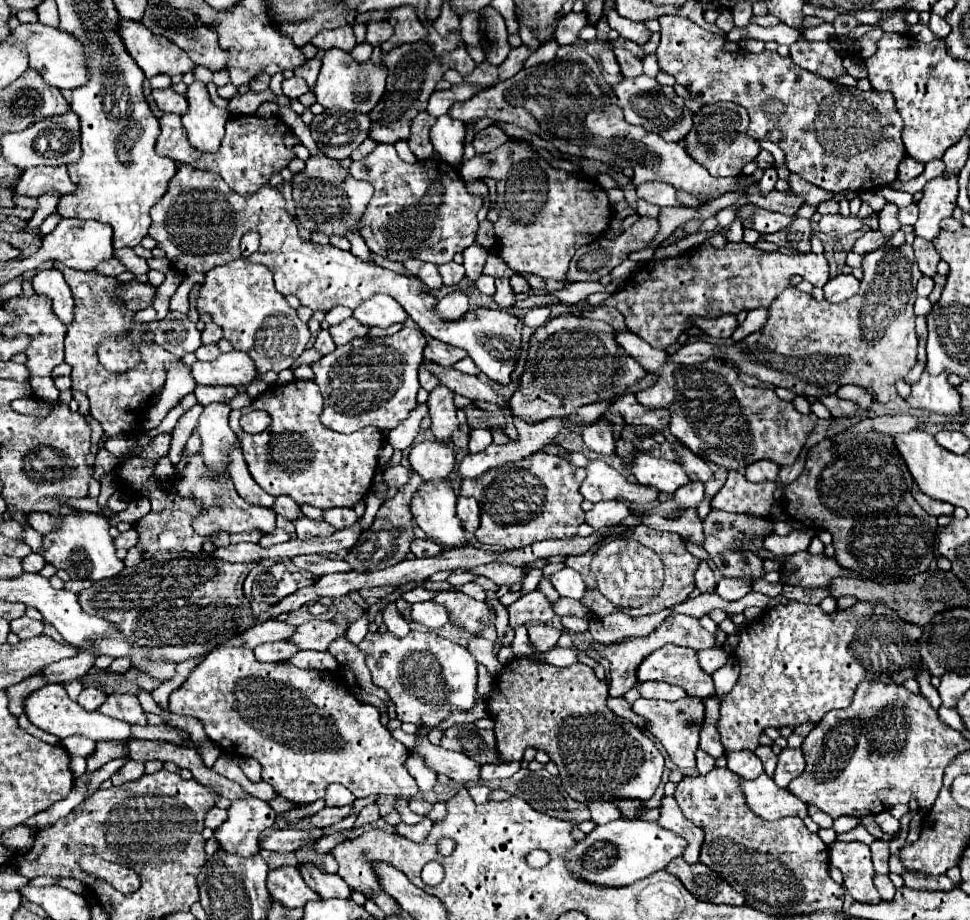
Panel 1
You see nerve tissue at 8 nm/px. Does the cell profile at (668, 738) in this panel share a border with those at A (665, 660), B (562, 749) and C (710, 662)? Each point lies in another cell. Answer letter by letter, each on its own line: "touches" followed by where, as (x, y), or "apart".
A: touches (695, 697)
B: touches (650, 736)
C: apart

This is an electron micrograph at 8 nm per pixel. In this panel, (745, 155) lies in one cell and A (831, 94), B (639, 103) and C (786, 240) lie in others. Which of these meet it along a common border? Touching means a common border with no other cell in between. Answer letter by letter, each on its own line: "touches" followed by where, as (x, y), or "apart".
A: touches (746, 112)
B: touches (690, 129)
C: apart

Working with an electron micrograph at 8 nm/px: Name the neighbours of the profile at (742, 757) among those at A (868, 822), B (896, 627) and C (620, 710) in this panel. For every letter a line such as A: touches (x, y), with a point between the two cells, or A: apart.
A: apart
B: touches (739, 750)
C: apart

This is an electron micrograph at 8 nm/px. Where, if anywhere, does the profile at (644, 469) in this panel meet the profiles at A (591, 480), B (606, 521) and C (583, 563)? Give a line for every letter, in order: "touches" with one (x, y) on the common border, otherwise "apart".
A: touches (648, 486)
B: apart
C: apart

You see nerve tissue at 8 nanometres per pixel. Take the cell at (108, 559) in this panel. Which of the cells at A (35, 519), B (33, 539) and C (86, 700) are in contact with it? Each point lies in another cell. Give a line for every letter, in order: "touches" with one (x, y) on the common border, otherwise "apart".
A: touches (56, 528)
B: touches (43, 545)
C: apart

